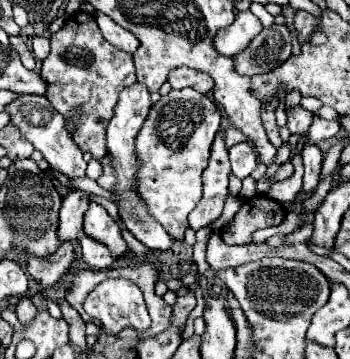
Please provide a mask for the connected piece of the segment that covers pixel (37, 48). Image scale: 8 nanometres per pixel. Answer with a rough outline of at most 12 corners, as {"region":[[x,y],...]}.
{"region":[[34,37],[32,53],[38,59],[48,57],[50,41]]}

